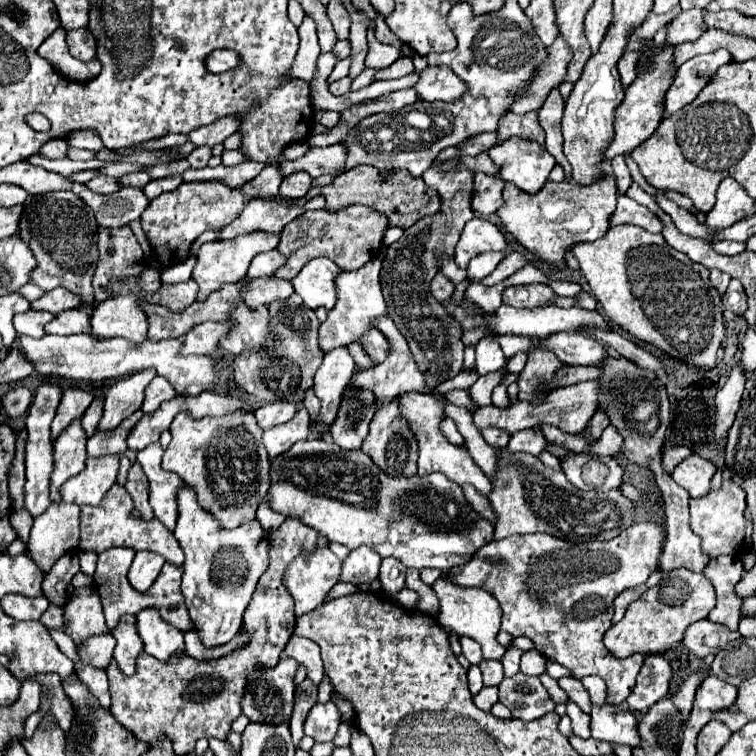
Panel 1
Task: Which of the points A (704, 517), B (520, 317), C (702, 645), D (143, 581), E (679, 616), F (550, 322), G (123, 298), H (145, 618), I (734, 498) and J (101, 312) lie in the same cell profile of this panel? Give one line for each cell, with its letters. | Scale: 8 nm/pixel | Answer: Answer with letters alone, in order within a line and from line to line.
A I
B F
C
D
E
G J
H

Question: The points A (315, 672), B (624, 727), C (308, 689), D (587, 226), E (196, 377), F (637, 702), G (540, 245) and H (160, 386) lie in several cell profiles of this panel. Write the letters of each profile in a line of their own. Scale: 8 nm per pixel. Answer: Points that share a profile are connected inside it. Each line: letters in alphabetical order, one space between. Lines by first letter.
A
B
C
D G
E
F
H

